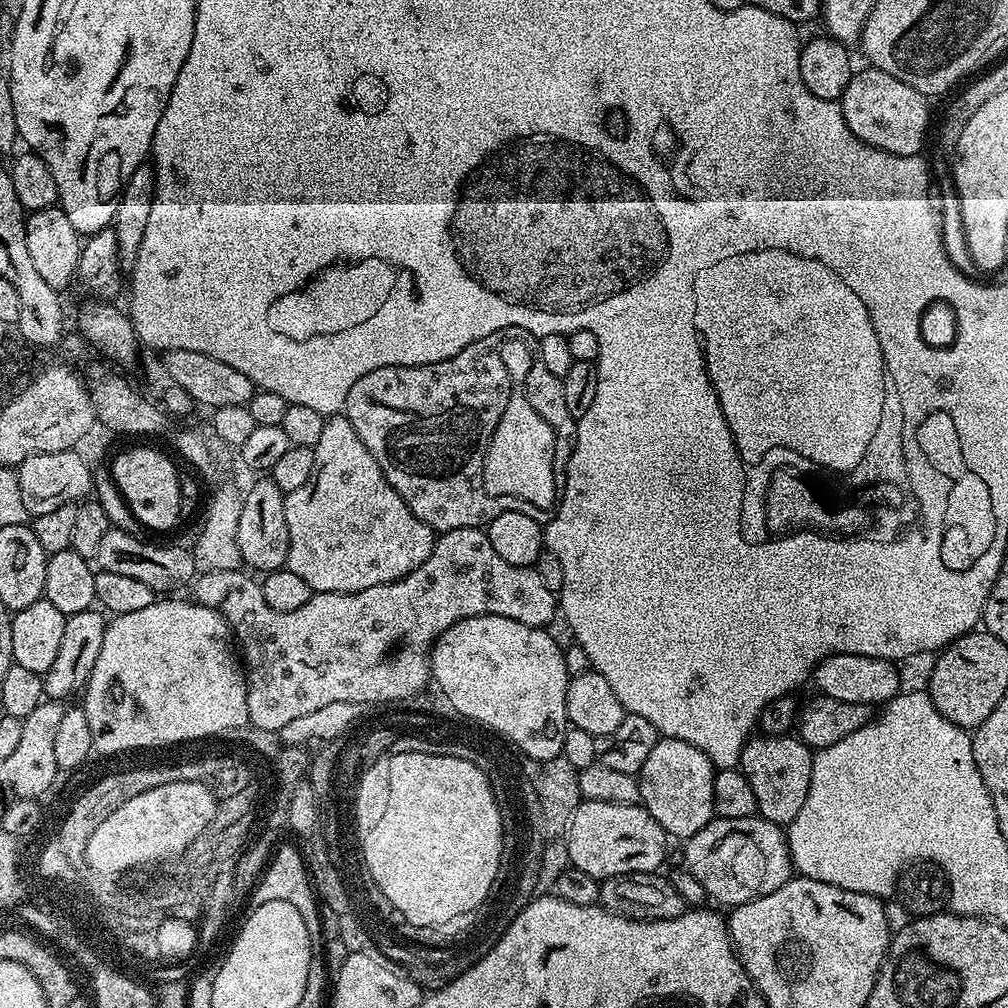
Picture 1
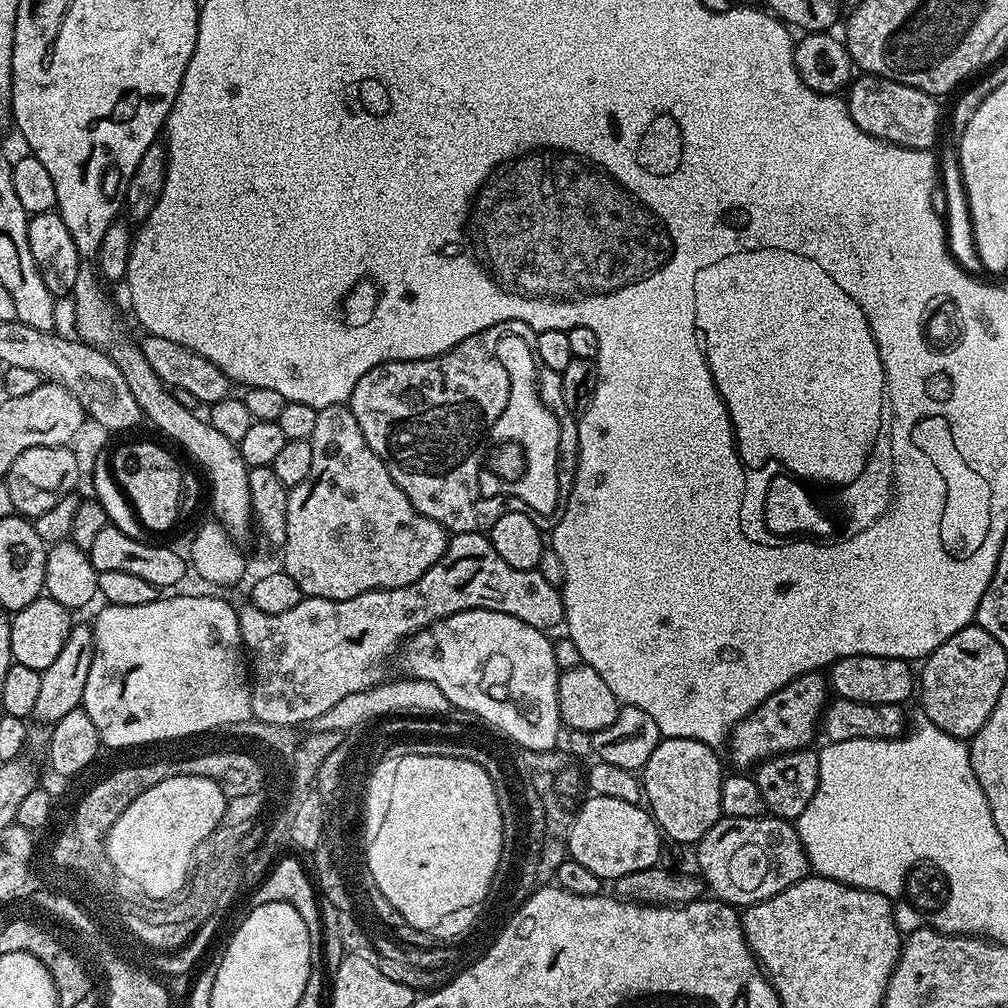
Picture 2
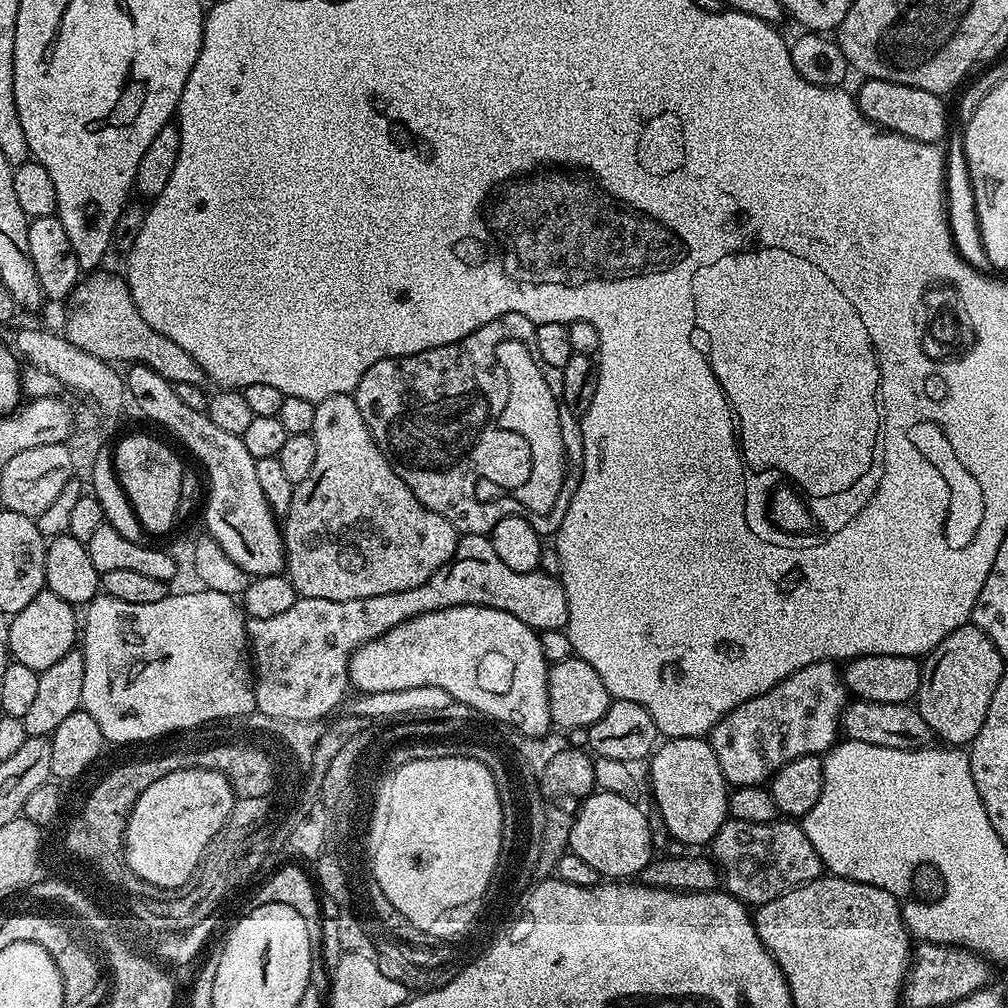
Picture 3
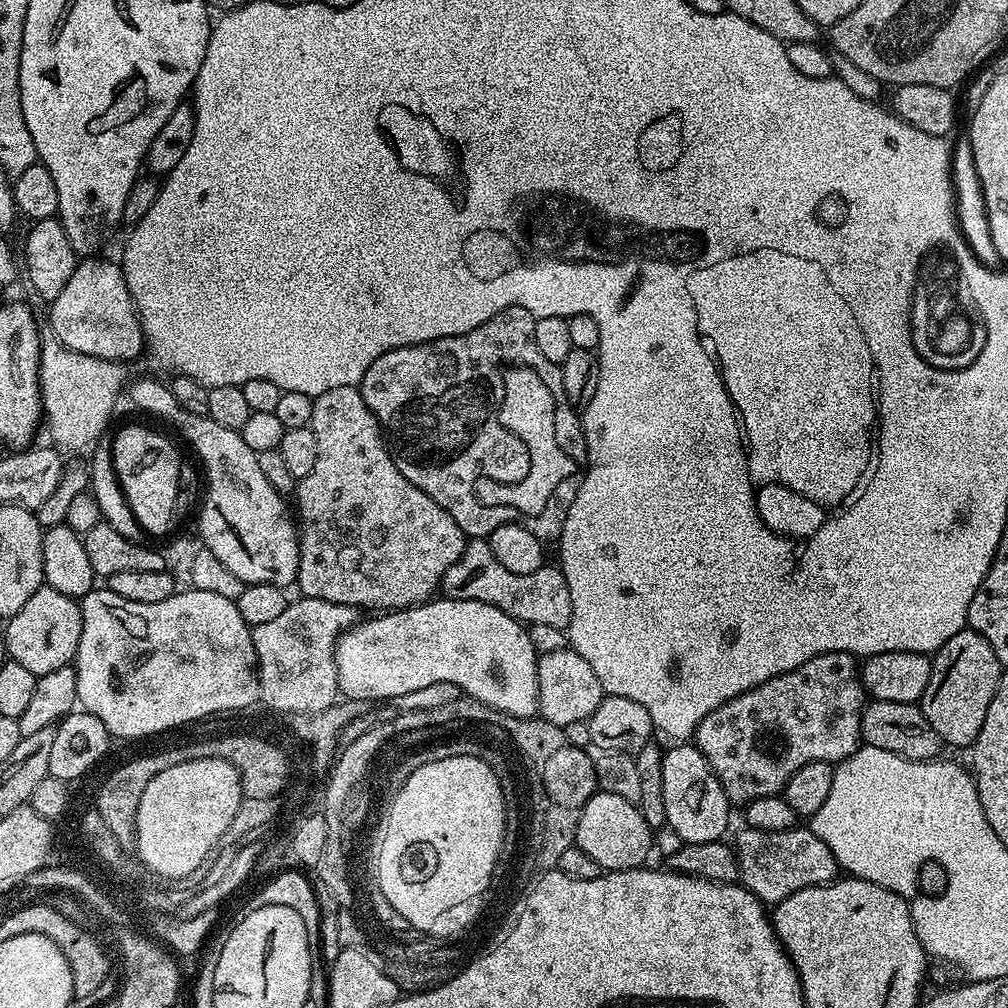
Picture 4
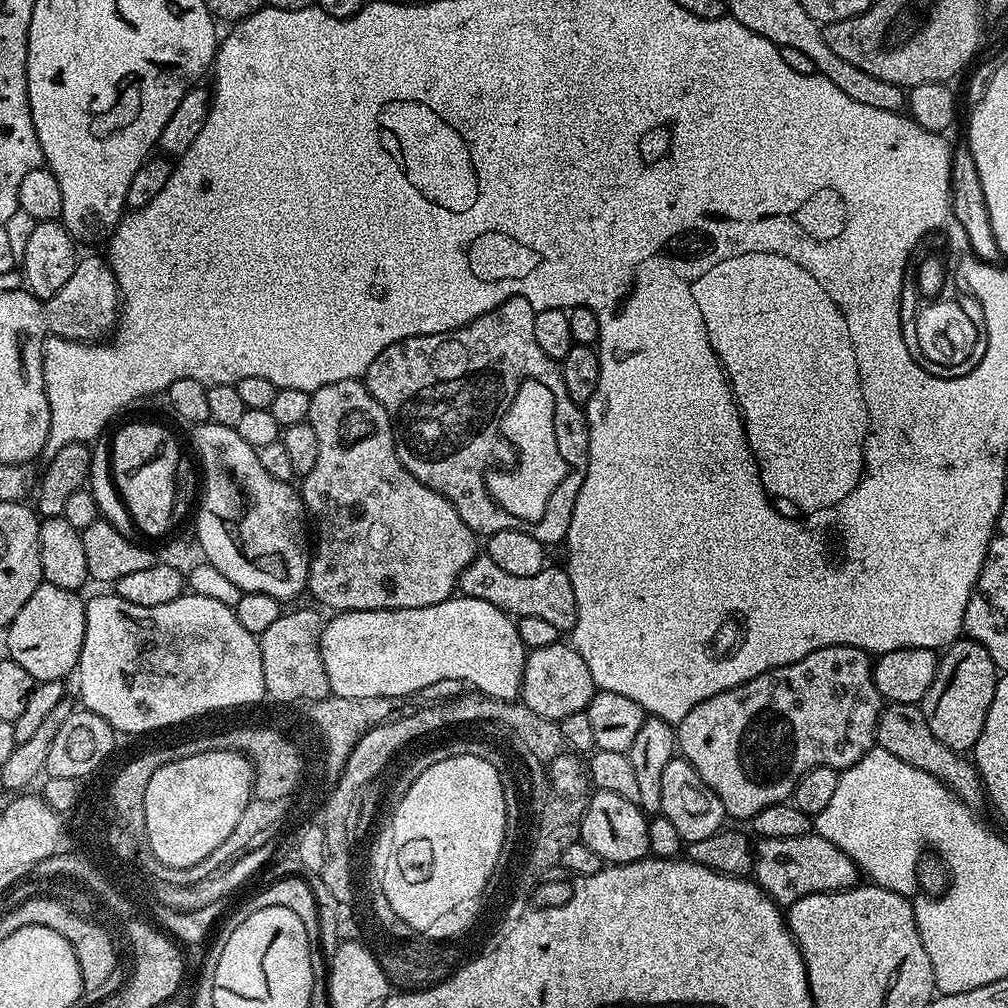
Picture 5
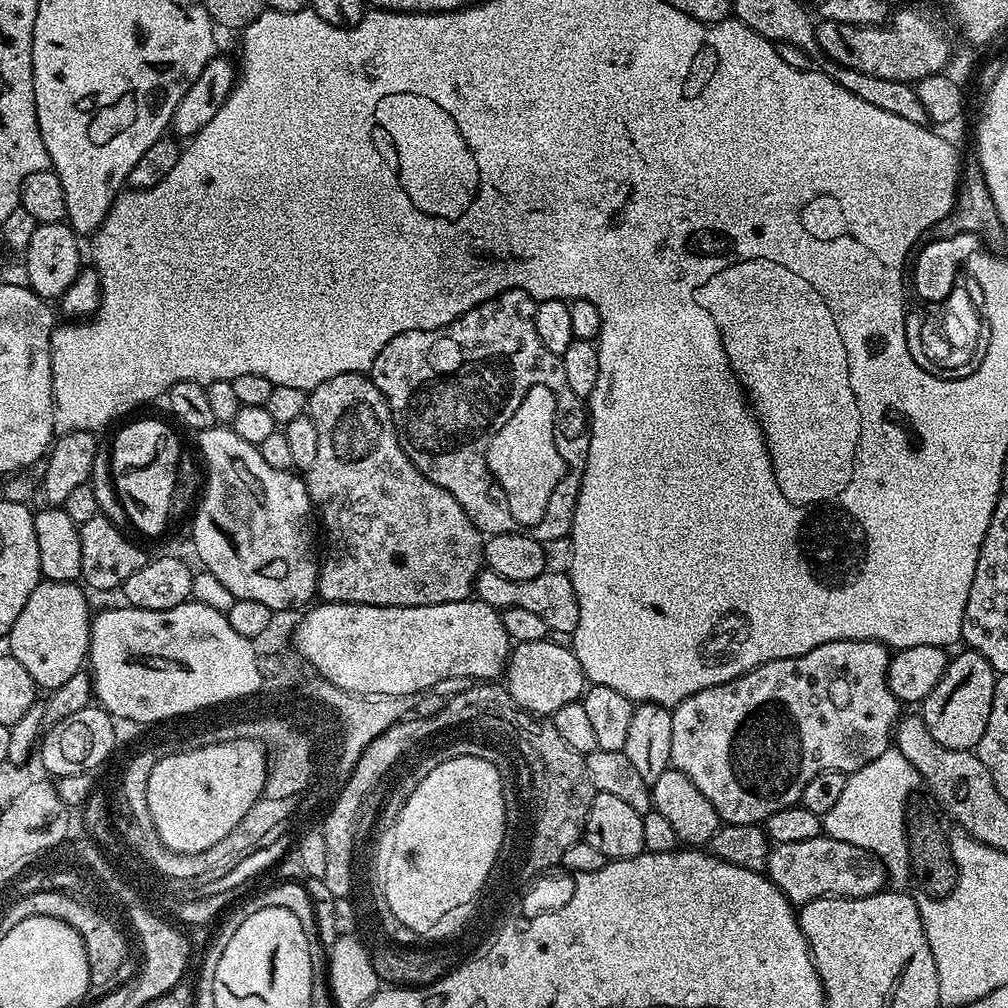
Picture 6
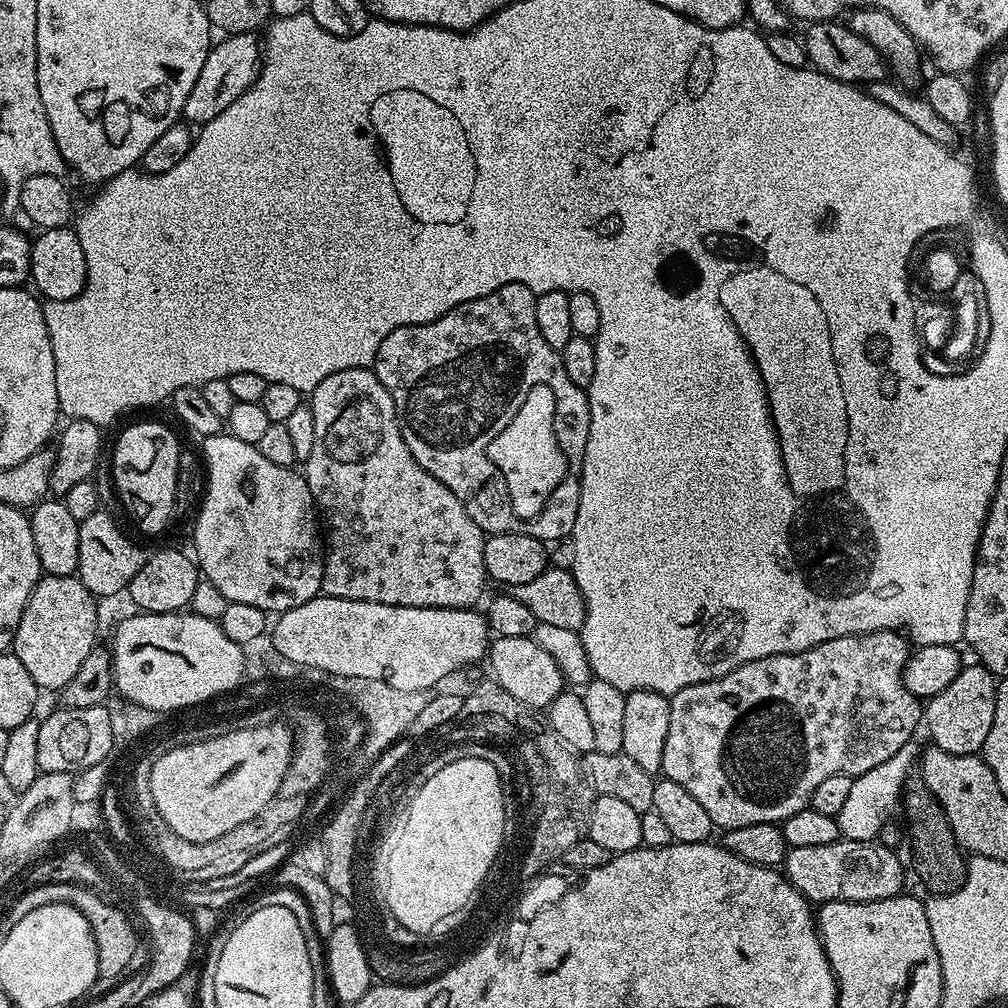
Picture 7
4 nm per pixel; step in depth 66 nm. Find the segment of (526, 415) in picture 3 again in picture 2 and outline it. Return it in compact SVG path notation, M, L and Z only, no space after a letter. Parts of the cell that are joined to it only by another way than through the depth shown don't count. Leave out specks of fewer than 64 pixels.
M506 334L500 337L496 357L502 362L502 370L506 370L512 379L512 400L508 400L508 412L504 412L500 424L496 424L496 436L504 436L504 440L520 440L520 444L528 448L528 476L516 484L516 492L520 492L520 500L526 502L529 513L537 517L555 517L562 504L560 418L544 405L540 397L540 376L536 373L538 361L533 341L527 335Z

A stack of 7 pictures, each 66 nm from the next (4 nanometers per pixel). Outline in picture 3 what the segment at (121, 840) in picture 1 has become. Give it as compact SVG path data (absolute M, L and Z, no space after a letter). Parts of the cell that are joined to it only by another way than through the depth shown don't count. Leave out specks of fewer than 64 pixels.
M187 768L174 770L174 774L166 774L166 778L158 778L147 790L142 790L134 810L130 814L130 855L132 865L138 866L141 874L147 874L149 880L158 882L179 882L182 874L190 871L190 864L195 861L198 849L205 846L207 836L218 834L222 824L231 814L234 797L230 782L222 774L214 770Z

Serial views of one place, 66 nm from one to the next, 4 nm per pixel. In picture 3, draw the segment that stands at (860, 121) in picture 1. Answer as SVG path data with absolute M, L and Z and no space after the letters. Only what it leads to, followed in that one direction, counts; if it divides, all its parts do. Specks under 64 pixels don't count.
M865 79L863 83L860 92L855 93L856 105L869 122L918 142L935 144L945 139L950 124L948 112L944 109L945 101L941 97L930 94L930 90L918 90L914 86L902 86L898 82Z

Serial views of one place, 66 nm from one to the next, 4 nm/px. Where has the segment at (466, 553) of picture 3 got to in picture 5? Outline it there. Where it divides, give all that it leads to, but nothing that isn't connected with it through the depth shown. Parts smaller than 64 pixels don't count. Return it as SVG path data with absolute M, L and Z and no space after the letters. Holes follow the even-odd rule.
M478 554L462 570L458 592L461 596L482 598L482 602L490 602L490 606L498 606L498 610L508 613L513 618L536 618L557 628L560 634L571 633L578 618L578 602L574 602L574 586L570 586L570 578L563 567L545 566L538 574L523 576L509 574L502 570L487 554ZM308 608L297 612L285 611L258 638L262 654L262 674L267 699L280 704L296 704L299 700L313 702L329 695L328 679L320 657L322 619Z

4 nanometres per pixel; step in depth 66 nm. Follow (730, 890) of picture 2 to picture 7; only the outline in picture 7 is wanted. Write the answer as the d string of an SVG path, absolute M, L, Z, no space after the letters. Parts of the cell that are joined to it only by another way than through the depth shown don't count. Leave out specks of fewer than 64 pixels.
M845 840L826 842L826 846L789 848L782 871L794 887L813 905L826 902L878 902L905 891L906 864L883 842Z

